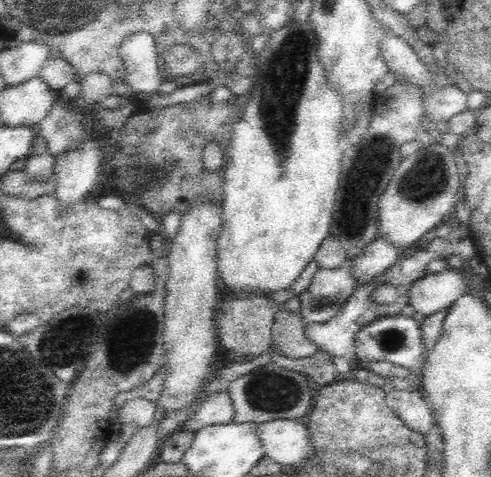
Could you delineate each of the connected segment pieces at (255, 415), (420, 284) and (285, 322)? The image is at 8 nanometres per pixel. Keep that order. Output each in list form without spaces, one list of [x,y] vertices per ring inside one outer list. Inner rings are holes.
[[[268,363],[252,370],[246,376],[230,383],[227,391],[234,407],[234,422],[260,423],[278,420],[278,418],[295,418],[301,420],[310,411],[314,391],[310,390],[311,381],[300,372],[293,372]]]
[[[450,268],[436,274],[426,274],[409,288],[409,305],[418,318],[432,316],[447,310],[468,291],[467,284],[458,270]],[[422,314],[422,316],[418,316]]]
[[[287,308],[276,313],[271,326],[273,350],[293,359],[312,356],[319,348],[306,337],[304,326],[300,314]]]

